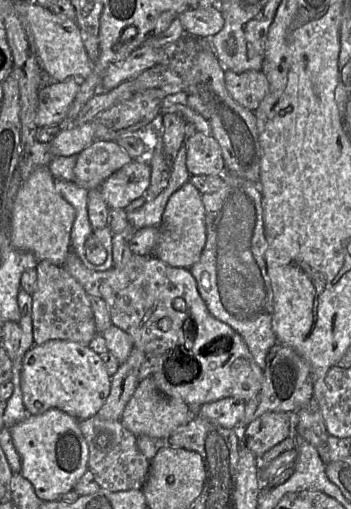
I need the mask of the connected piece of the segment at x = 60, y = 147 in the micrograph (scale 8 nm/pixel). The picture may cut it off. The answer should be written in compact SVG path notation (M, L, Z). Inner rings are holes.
M91 123L75 126L63 126L58 135L48 143L52 157L69 157L78 155L95 141Z

